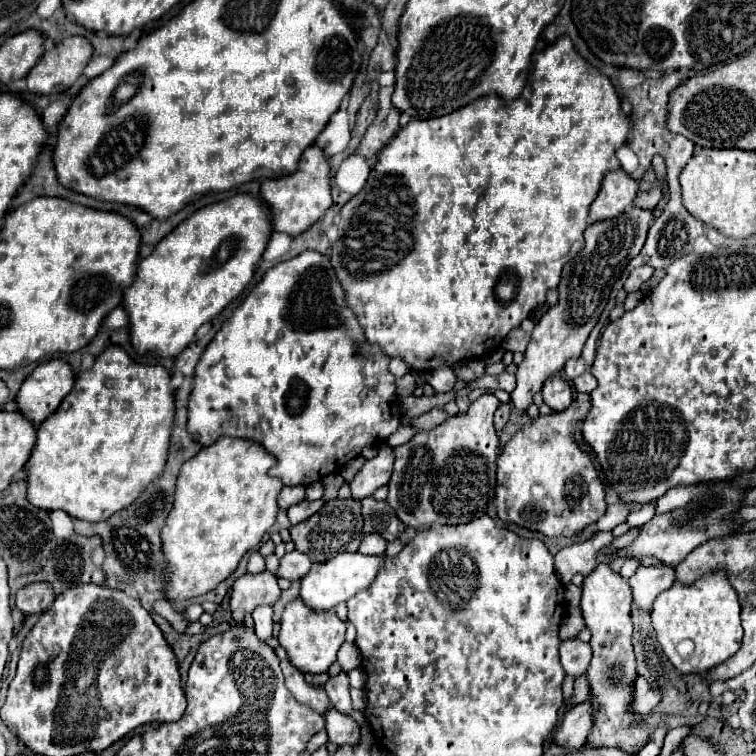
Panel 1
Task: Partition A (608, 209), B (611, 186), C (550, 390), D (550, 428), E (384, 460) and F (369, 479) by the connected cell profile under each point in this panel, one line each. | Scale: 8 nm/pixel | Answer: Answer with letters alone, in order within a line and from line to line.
A B
C
D
E F

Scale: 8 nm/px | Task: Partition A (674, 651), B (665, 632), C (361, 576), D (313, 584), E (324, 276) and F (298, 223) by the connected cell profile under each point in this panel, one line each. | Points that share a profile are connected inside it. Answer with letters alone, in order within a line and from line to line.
A B
C D
E
F

